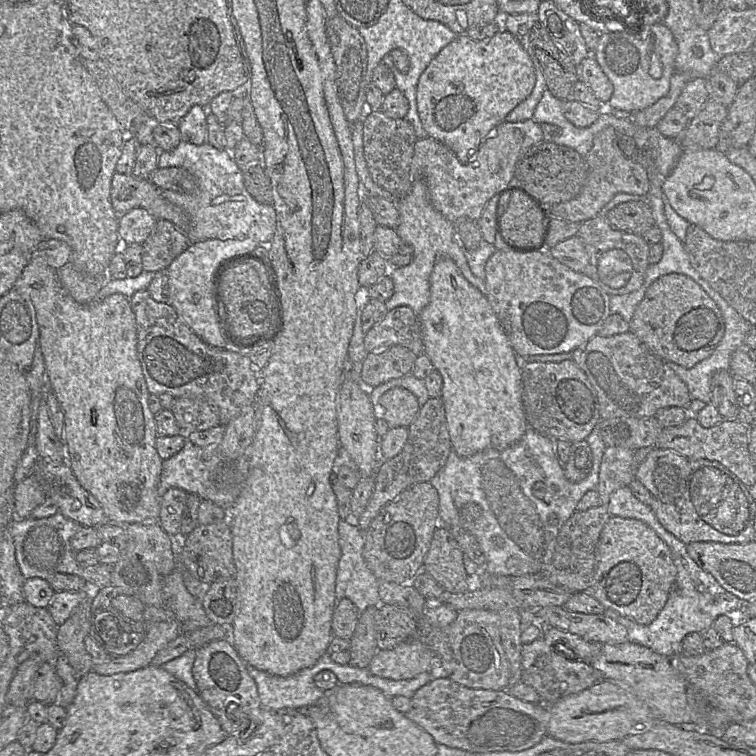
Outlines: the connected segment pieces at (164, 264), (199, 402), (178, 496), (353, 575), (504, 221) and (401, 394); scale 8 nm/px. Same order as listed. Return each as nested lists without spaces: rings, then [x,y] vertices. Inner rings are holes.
[[[156,220],[149,237],[142,243],[143,270],[165,272],[172,261],[191,245],[185,231],[172,222]]]
[[[175,398],[170,410],[184,435],[221,424],[218,410],[203,398]]]
[[[171,488],[161,497],[158,523],[170,537],[186,537],[180,533],[180,527],[187,496],[184,490]]]
[[[351,513],[346,519],[341,519],[338,525],[341,557],[337,566],[335,596],[338,601],[343,598],[348,598],[355,605],[358,612],[362,613],[368,607],[380,606],[380,581],[369,570],[363,557],[364,535],[357,526],[357,519]]]
[[[512,189],[506,211],[498,220],[498,232],[514,249],[536,247],[547,226],[546,211],[524,191]]]
[[[403,387],[389,389],[379,399],[378,415],[387,422],[389,428],[408,428],[419,410],[417,397]]]

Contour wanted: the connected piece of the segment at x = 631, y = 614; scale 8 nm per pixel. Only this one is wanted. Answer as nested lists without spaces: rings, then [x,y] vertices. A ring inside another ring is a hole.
[[[610,516],[605,523],[596,547],[593,582],[588,593],[605,609],[612,609],[621,616],[641,625],[652,623],[667,602],[675,586],[676,567],[666,543],[645,523],[619,516]]]

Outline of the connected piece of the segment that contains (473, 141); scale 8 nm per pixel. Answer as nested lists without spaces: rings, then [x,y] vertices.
[[[507,30],[483,40],[458,34],[429,63],[417,84],[417,109],[428,137],[450,148],[460,162],[472,161],[483,141],[532,92],[536,81],[533,62],[520,42]]]

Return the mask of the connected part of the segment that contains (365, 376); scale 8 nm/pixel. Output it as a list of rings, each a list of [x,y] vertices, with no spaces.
[[[401,345],[374,350],[367,354],[361,369],[361,383],[368,388],[390,379],[411,373],[417,358],[411,350]]]

